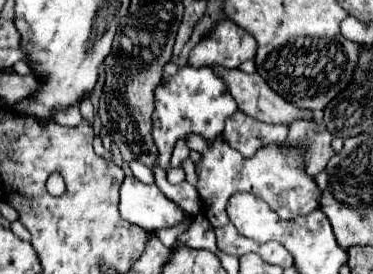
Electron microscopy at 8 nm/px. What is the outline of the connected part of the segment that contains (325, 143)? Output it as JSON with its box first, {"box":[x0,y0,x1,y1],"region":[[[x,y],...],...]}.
{"box":[289,121,335,175],"region":[[[293,121],[289,127],[289,141],[297,141],[305,139],[307,141],[307,173],[309,175],[317,175],[325,169],[325,165],[329,163],[329,159],[335,155],[331,141],[333,141],[333,133],[329,133],[329,129],[323,123],[315,123],[315,121]]]}

